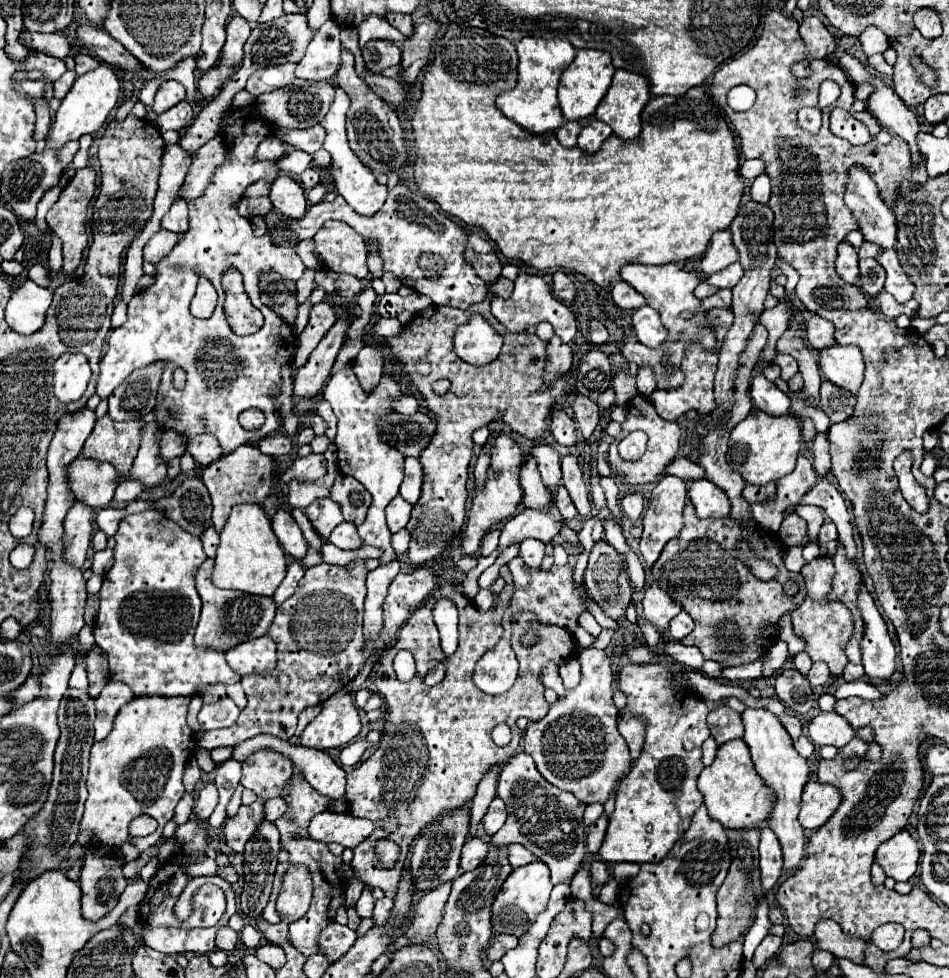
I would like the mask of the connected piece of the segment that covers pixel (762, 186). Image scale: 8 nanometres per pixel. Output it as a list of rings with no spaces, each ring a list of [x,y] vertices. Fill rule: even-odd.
[[[764,173],[760,175],[754,183],[752,183],[752,189],[750,189],[750,195],[756,203],[768,203],[770,199],[770,177]]]

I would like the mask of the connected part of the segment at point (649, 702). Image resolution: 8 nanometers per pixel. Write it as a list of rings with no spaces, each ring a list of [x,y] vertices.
[[[660,663],[624,665],[618,673],[618,685],[628,695],[626,709],[630,709],[632,713],[636,713],[640,717],[646,717],[648,725],[646,725],[646,741],[644,741],[642,755],[634,763],[628,777],[618,787],[616,809],[610,815],[608,831],[606,831],[604,843],[598,853],[600,853],[602,861],[606,861],[606,863],[622,863],[622,861],[658,863],[660,859],[666,857],[666,853],[674,847],[674,843],[684,835],[694,811],[702,805],[702,795],[696,789],[696,779],[698,779],[700,771],[704,769],[700,747],[710,737],[710,729],[706,723],[708,707],[706,707],[704,699],[700,699],[698,695],[694,695],[688,689],[674,691],[670,669]]]

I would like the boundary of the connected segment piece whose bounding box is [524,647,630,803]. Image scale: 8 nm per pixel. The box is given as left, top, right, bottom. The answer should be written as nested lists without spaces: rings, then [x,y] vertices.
[[[588,647],[582,651],[578,661],[580,661],[582,674],[580,685],[574,689],[568,689],[566,697],[558,697],[558,701],[550,705],[550,711],[546,713],[546,717],[542,717],[542,719],[538,719],[526,727],[524,751],[528,755],[532,755],[538,771],[542,773],[542,777],[548,783],[556,785],[562,791],[570,791],[576,799],[580,799],[584,803],[606,803],[614,783],[624,773],[628,773],[630,751],[628,751],[624,737],[616,729],[618,709],[612,701],[614,673],[612,673],[610,657],[606,655],[606,651],[598,651],[598,649]]]

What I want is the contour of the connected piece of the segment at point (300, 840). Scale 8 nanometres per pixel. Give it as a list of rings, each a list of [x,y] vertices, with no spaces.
[[[294,775],[294,779],[288,781],[288,787],[284,789],[284,795],[280,795],[286,801],[286,813],[282,817],[278,817],[274,821],[274,825],[280,831],[280,841],[282,847],[290,853],[288,861],[290,865],[306,865],[312,873],[314,879],[314,897],[312,897],[312,905],[308,909],[308,913],[300,919],[288,925],[288,941],[306,957],[314,955],[318,951],[318,943],[316,943],[316,935],[334,921],[336,911],[340,907],[344,907],[344,883],[342,879],[336,875],[336,869],[342,865],[342,857],[336,857],[330,853],[326,843],[318,843],[314,839],[308,837],[308,823],[316,813],[322,813],[328,809],[330,799],[320,795],[310,783],[306,783],[306,779],[302,779],[302,775]]]

